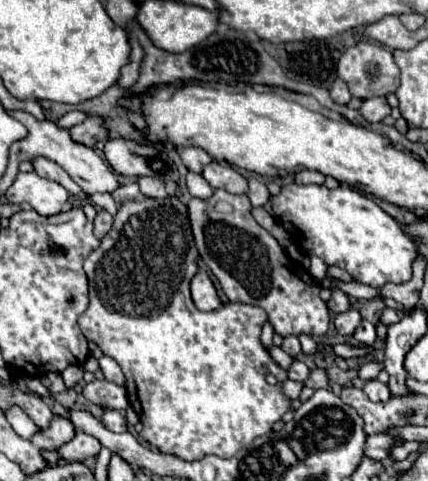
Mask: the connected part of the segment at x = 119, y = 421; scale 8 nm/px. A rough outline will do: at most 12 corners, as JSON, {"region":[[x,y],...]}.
{"region":[[107,408],[103,424],[111,432],[127,430],[125,416]]}

